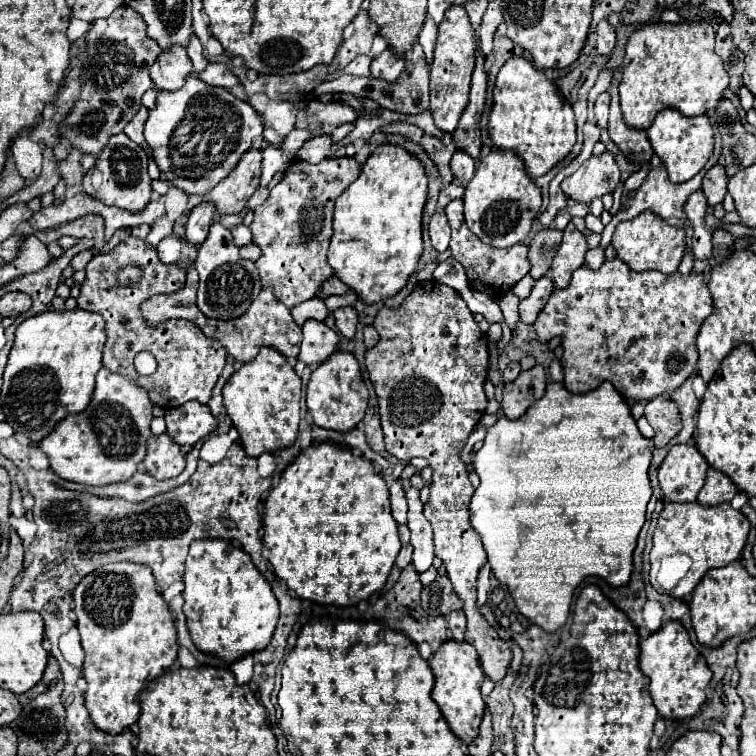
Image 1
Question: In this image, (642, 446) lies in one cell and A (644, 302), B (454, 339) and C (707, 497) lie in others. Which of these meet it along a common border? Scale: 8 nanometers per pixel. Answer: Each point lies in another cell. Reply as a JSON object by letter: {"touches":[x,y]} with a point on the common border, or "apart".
{"A":{"touches":[595,388]},"B":{"touches":[474,528]},"C":"apart"}

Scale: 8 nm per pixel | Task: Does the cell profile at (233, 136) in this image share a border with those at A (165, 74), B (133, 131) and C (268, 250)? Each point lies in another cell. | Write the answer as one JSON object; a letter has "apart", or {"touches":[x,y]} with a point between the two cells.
{"A":{"touches":[178,88]},"B":{"touches":[145,137]},"C":"apart"}

